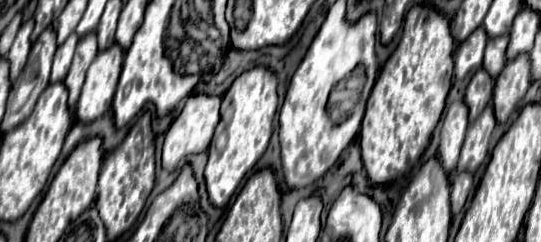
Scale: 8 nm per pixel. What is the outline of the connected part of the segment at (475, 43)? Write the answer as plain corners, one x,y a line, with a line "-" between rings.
478,27
478,31
474,31
474,35
470,35
470,39
466,39
466,43
460,43
456,57
454,57
456,79
464,79
468,73
482,67
482,55
484,55
486,41
488,41
488,35
486,35
484,27

